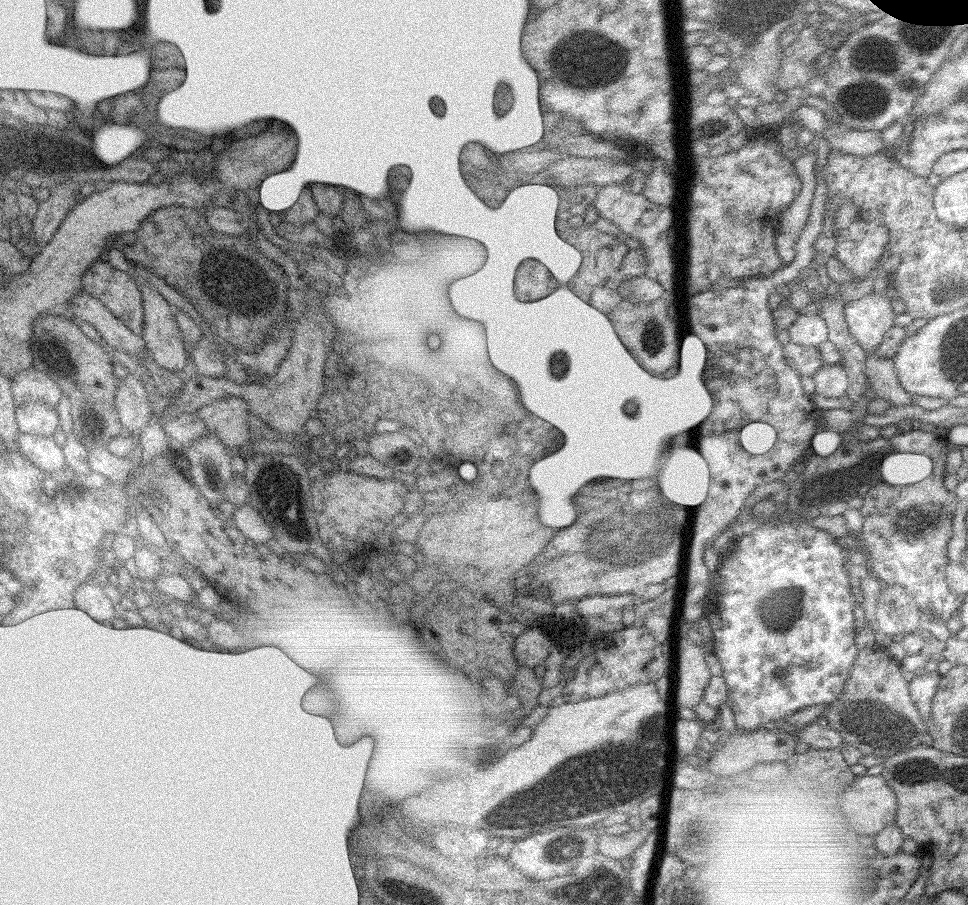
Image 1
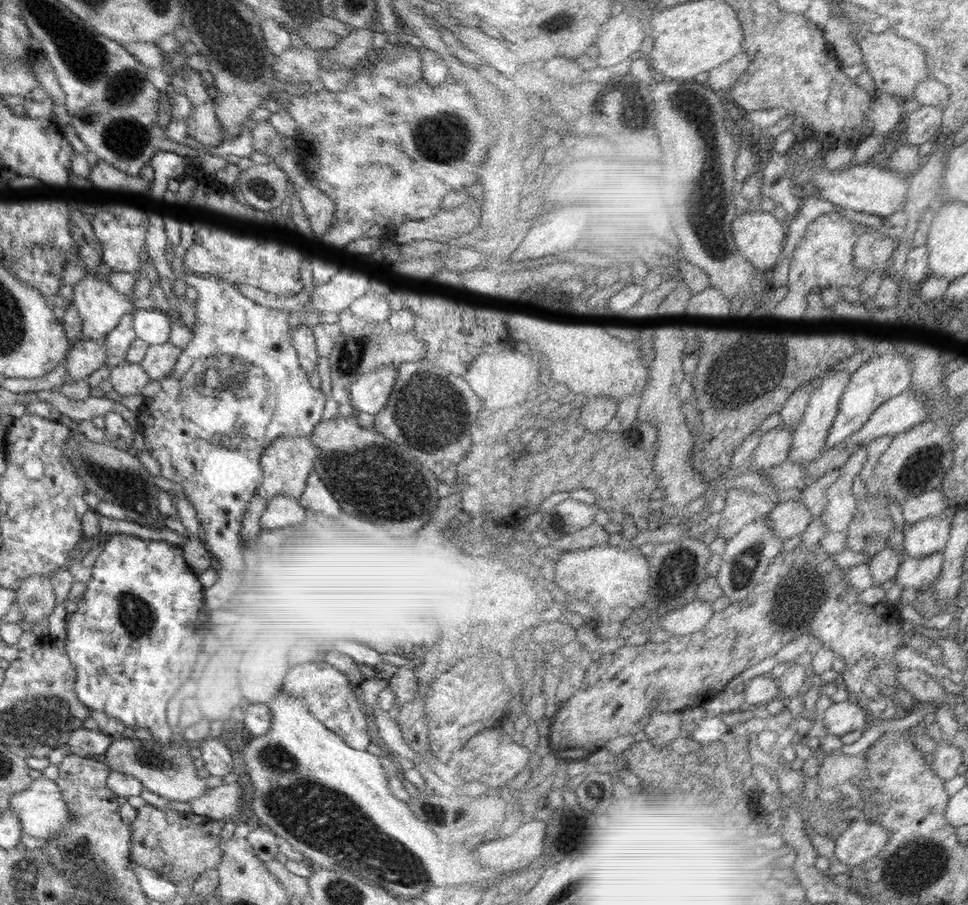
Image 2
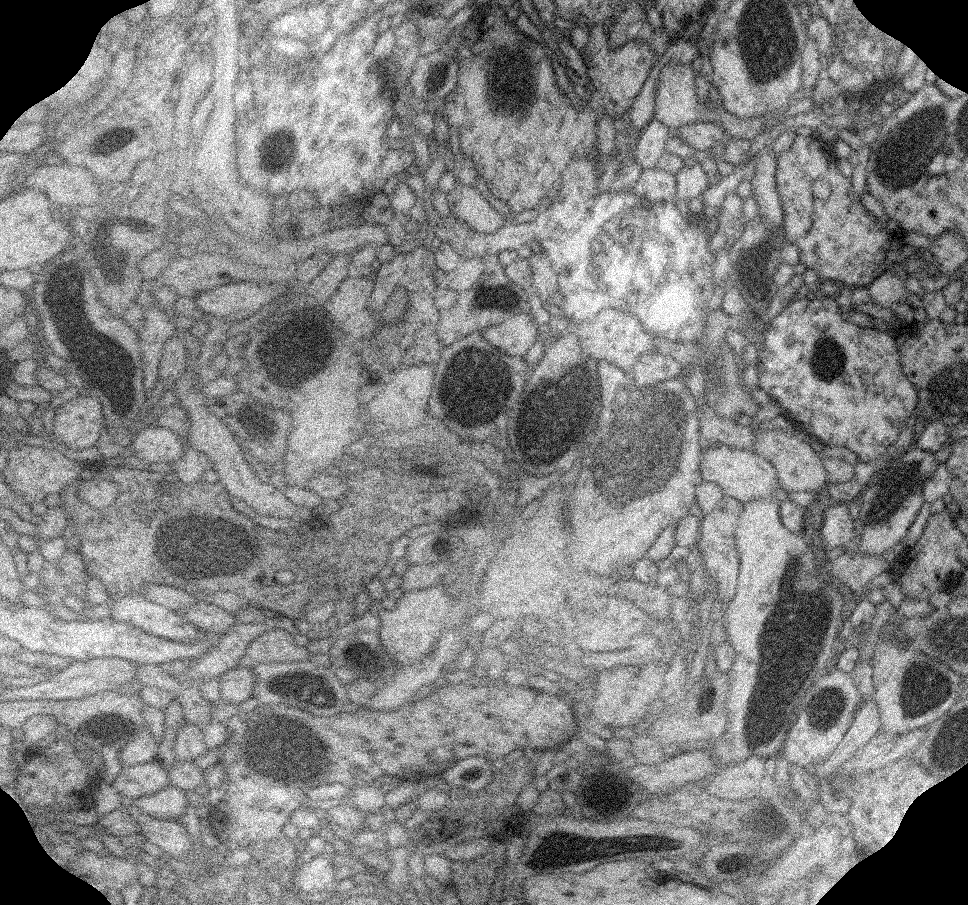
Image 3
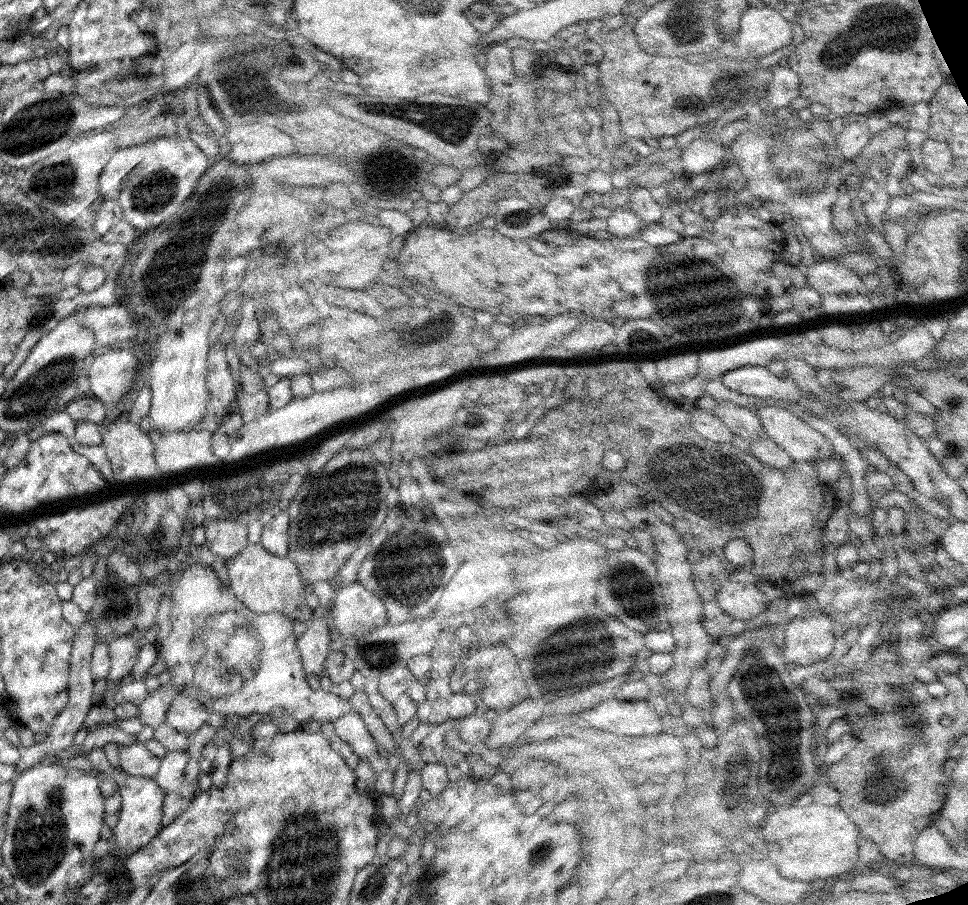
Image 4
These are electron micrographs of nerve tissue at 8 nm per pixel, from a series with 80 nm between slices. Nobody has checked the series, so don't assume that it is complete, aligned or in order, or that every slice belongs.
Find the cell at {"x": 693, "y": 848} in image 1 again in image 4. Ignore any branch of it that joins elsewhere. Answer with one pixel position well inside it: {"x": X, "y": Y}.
{"x": 3, "y": 324}

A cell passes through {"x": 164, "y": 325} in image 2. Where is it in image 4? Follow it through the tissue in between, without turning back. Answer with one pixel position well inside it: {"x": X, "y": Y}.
{"x": 170, "y": 772}

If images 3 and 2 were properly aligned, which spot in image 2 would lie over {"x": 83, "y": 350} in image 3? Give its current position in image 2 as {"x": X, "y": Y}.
{"x": 715, "y": 177}

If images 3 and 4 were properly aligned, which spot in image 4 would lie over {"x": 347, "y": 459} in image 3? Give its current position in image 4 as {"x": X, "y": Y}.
{"x": 552, "y": 533}

